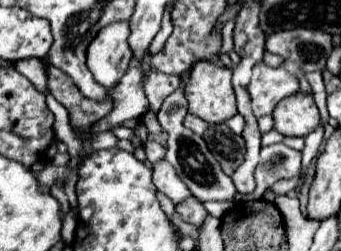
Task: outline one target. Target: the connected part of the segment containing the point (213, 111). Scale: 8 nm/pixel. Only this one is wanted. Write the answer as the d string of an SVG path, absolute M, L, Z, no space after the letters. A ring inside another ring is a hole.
M197 62L191 68L191 78L185 86L189 112L209 124L225 122L237 114L235 92L231 86L231 68Z

